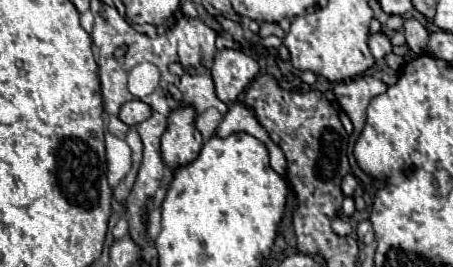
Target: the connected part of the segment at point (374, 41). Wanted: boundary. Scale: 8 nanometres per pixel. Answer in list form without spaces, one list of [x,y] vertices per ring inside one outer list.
[[[382,32],[378,34],[370,34],[370,40],[368,40],[368,46],[370,46],[370,52],[376,60],[382,60],[386,54],[392,52],[392,44],[390,44],[390,38]]]

